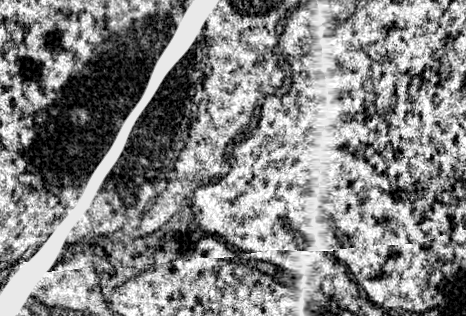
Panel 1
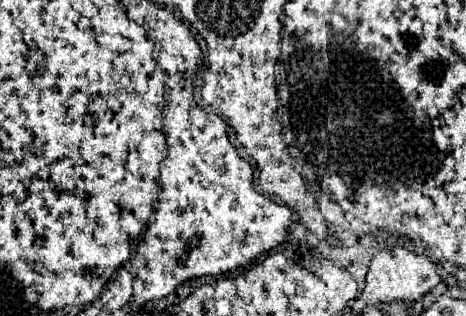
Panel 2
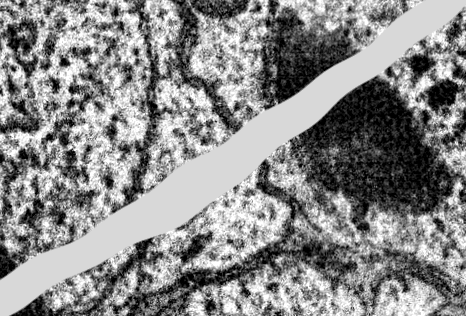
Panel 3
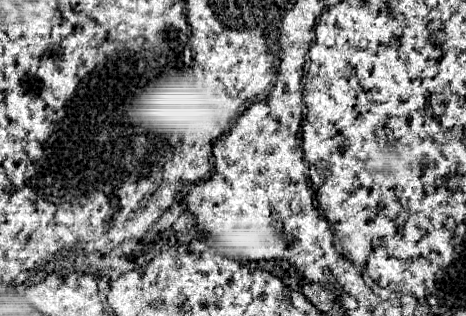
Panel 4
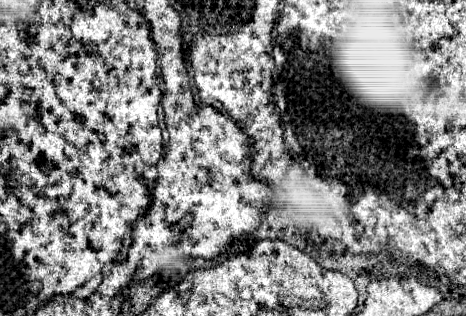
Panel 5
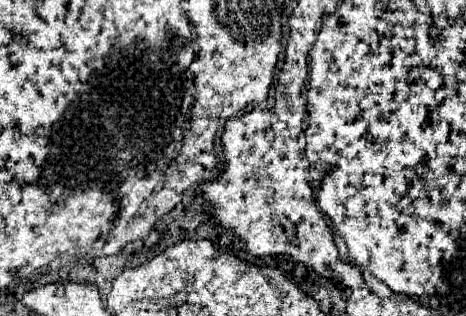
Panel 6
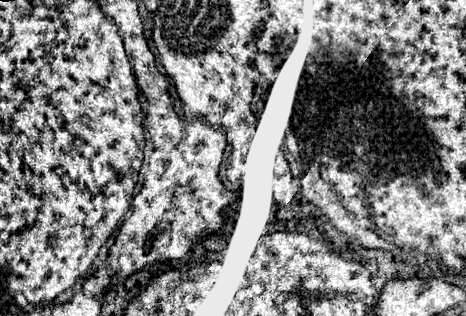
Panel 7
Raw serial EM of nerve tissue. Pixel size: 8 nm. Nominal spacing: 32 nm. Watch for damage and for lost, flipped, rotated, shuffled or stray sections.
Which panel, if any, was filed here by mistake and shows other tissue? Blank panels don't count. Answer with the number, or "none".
none

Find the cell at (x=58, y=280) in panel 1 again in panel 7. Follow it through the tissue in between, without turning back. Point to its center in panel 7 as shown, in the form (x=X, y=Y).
(x=410, y=303)

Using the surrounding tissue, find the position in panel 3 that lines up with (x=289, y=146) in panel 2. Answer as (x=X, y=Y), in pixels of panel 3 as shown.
(x=297, y=145)

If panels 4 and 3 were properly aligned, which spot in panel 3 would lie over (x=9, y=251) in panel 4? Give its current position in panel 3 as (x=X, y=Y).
(x=462, y=259)

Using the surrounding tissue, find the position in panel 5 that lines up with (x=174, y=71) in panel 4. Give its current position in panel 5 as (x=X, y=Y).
(x=291, y=71)

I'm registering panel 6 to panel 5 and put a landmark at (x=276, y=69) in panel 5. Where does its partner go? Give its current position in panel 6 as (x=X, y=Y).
(x=189, y=69)

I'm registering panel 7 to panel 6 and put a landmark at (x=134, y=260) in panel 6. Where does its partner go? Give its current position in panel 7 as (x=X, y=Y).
(x=348, y=252)

